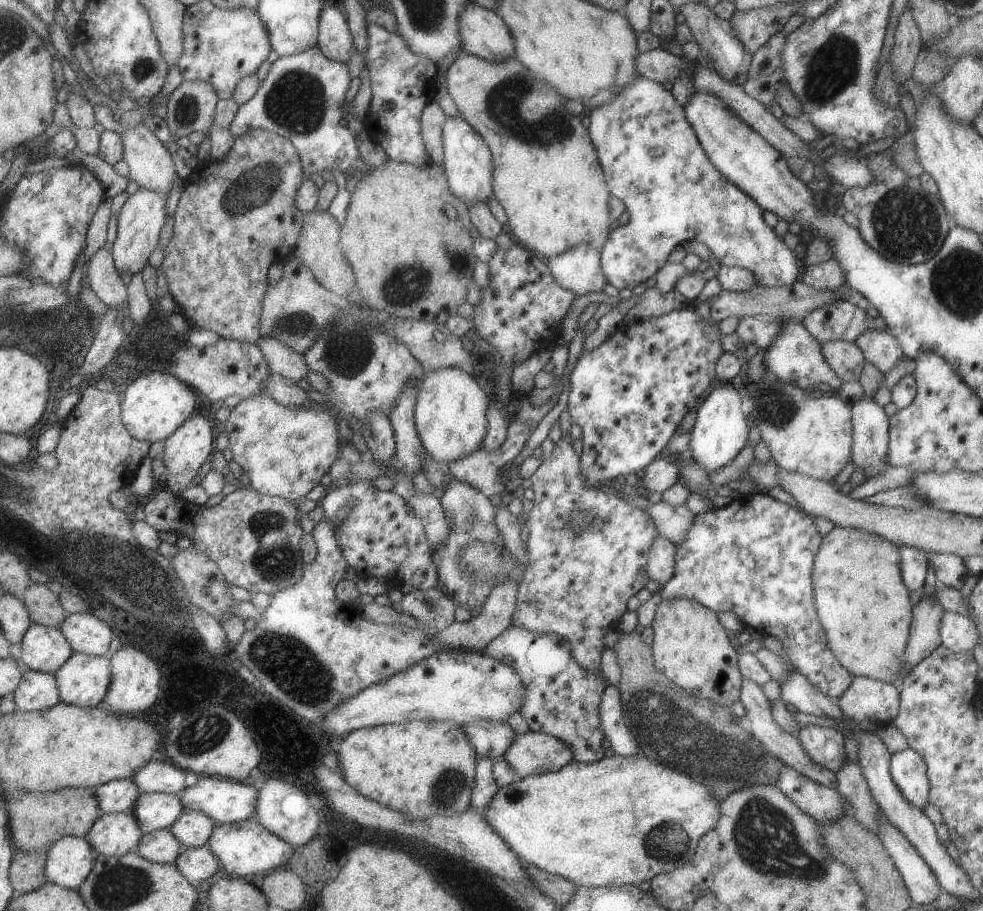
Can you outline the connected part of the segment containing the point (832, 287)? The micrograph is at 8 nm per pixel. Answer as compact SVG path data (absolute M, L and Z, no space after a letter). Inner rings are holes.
M835 258L823 262L823 264L815 264L815 266L807 266L801 280L809 286L815 288L819 292L835 292L841 286L845 286L845 274L843 268L839 266L839 262Z

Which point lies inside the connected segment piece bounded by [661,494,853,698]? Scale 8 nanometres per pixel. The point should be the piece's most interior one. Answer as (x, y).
(753, 558)

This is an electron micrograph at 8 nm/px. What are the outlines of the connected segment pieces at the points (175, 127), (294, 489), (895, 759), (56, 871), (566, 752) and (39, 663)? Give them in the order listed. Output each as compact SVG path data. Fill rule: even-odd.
M181 82L177 90L173 90L165 100L165 122L171 136L177 134L181 138L189 136L195 130L201 130L207 136L207 130L215 122L217 102L219 96L209 82Z
M265 392L233 406L225 422L225 434L233 460L249 476L249 486L259 494L279 496L291 502L299 502L317 486L319 478L337 460L339 450L335 422L327 420L317 406L285 408Z
M905 748L891 756L889 774L897 786L897 790L905 796L907 802L923 810L929 800L929 778L927 764L921 754L913 748Z
M65 836L57 840L47 852L47 864L45 864L47 884L79 890L79 886L93 870L97 858L99 852L89 846L87 838Z
M527 732L515 738L505 750L503 760L515 770L517 778L551 774L573 762L573 750L559 738Z
M31 624L21 640L21 660L29 670L55 674L63 662L73 654L59 628Z

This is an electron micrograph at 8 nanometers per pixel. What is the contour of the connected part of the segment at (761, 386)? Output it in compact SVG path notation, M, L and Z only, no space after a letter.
M769 370L759 382L755 382L755 386L757 390L751 394L755 412L747 420L755 420L755 426L761 432L761 442L767 444L773 462L785 472L833 482L841 468L851 462L851 404L843 402L837 394L831 392L807 396L801 388L779 382L779 378L775 378L775 374Z

